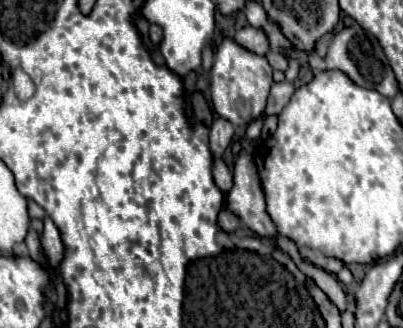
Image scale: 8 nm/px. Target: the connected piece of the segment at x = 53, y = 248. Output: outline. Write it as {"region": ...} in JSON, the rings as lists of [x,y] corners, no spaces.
{"region":[[[46,216],[44,218],[44,234],[42,234],[42,250],[48,258],[48,264],[52,268],[56,268],[62,260],[62,254],[64,254],[64,246],[62,246],[62,240],[60,240],[60,232],[56,228],[56,224]]]}

